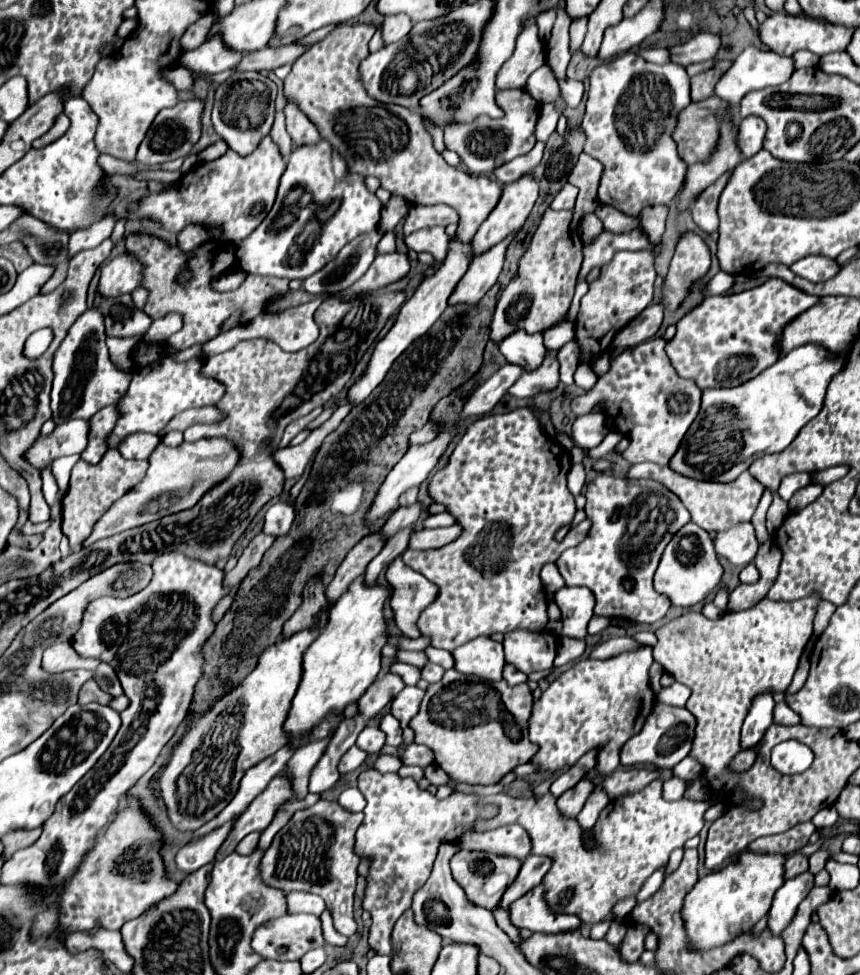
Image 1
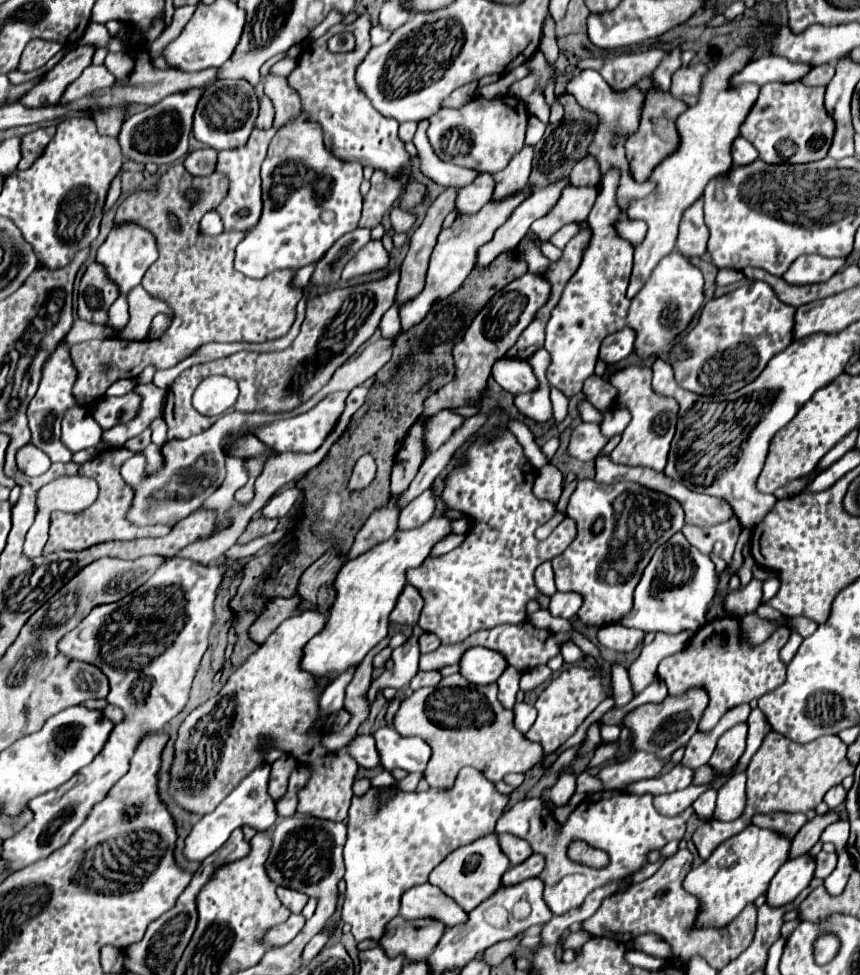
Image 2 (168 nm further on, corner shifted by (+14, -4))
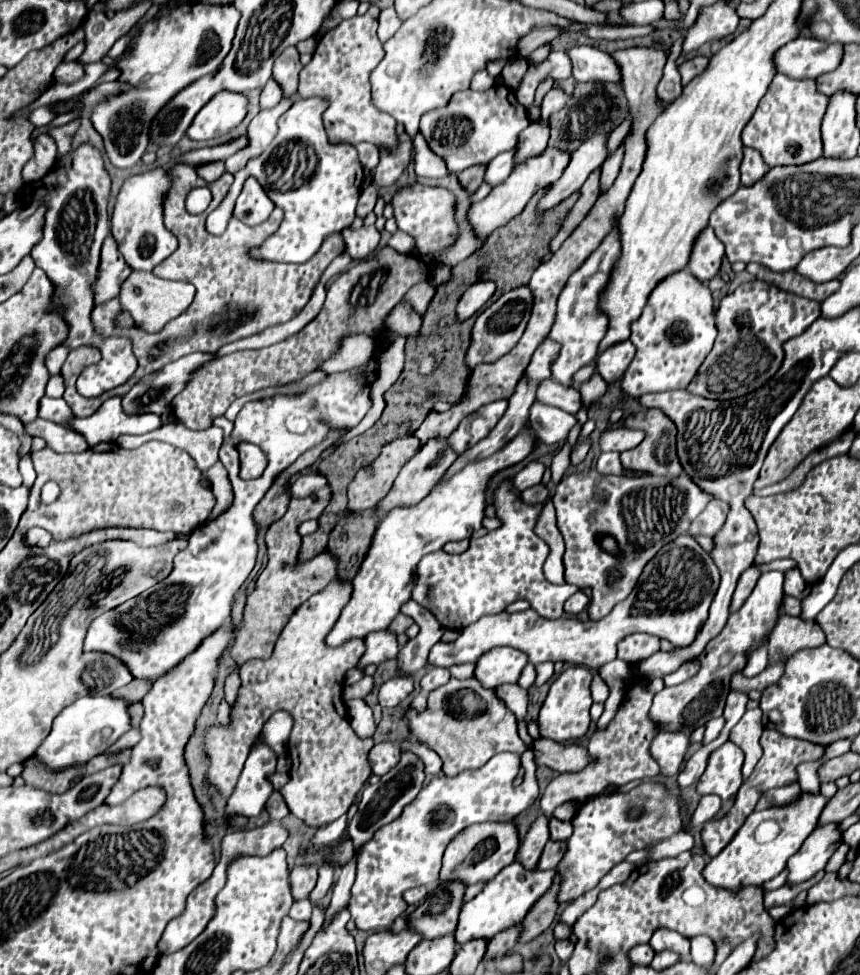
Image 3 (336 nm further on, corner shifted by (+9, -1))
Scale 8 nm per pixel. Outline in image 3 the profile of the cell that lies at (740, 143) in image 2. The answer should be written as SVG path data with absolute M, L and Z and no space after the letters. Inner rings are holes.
M744 148L744 160L740 164L740 172L742 172L742 184L750 186L754 184L754 180L762 178L768 170L768 164L764 162L762 154L754 148Z

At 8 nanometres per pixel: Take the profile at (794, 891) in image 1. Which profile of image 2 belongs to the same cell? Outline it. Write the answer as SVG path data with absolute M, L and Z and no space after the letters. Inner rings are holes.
M805 853L795 859L789 859L771 879L767 889L767 905L781 907L791 903L813 879L815 873L815 857Z

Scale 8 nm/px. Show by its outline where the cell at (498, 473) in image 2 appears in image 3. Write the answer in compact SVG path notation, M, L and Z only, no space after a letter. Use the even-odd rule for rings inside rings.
M514 478L502 480L502 484L494 490L492 504L496 508L496 518L502 522L500 528L488 532L486 536L478 540L470 540L470 548L462 554L448 554L444 550L438 550L422 558L418 564L412 598L418 604L422 604L426 610L430 610L434 618L448 630L462 630L486 614L500 614L506 610L506 606L510 606L516 600L528 600L540 616L556 620L562 616L564 602L578 590L576 586L570 586L570 584L554 586L542 574L542 564L550 552L548 544L542 538L538 538L534 532L538 516L542 512L542 504L526 504L514 492Z

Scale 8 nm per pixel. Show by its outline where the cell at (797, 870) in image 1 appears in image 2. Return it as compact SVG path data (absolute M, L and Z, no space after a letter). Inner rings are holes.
M829 811L829 813L825 813L825 815L815 815L815 819L807 821L807 823L799 829L797 837L793 837L791 855L789 855L789 857L797 857L797 855L801 855L801 853L807 853L807 851L819 841L819 837L821 837L821 833L825 831L825 827L831 825L831 823L835 823L835 821L839 821L839 813L835 813L835 811Z

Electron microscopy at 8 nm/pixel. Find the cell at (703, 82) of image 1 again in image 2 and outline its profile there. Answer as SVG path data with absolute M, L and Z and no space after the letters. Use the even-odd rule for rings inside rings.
M693 63L689 67L681 67L679 71L673 73L673 81L671 81L671 93L675 97L681 95L699 95L701 89L701 77L705 75L707 65L705 63Z

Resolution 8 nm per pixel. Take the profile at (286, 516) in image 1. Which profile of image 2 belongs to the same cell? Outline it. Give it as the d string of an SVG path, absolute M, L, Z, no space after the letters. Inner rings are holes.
M287 487L287 489L281 489L277 495L273 495L269 499L269 503L263 507L263 517L277 517L277 519L283 519L289 509L297 503L297 499L303 495L303 491L299 487Z

